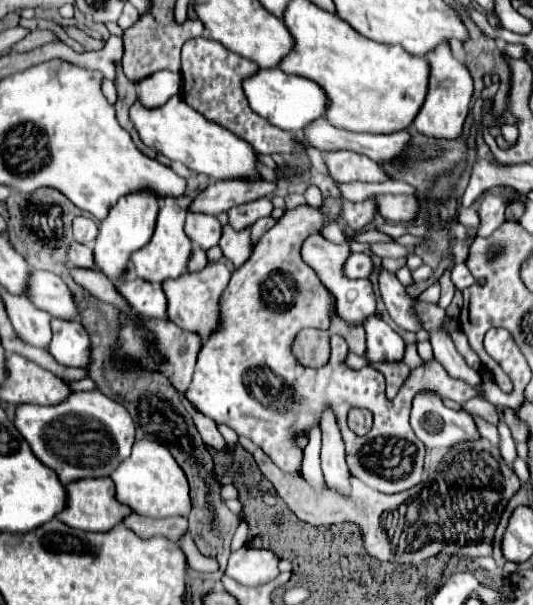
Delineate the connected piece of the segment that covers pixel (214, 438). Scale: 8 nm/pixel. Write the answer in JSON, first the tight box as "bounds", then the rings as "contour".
{"bounds":[180,397,228,451],"contour":[[[180,397],[180,399],[182,399],[182,403],[184,403],[184,407],[188,407],[190,415],[194,417],[194,423],[196,423],[196,427],[198,427],[198,431],[200,431],[204,443],[210,445],[210,447],[214,447],[214,449],[218,449],[218,451],[228,451],[228,445],[226,445],[224,437],[220,435],[216,423],[214,423],[210,417],[202,415],[200,411],[194,411],[194,409],[190,407],[190,403],[188,403],[184,397]]]}

